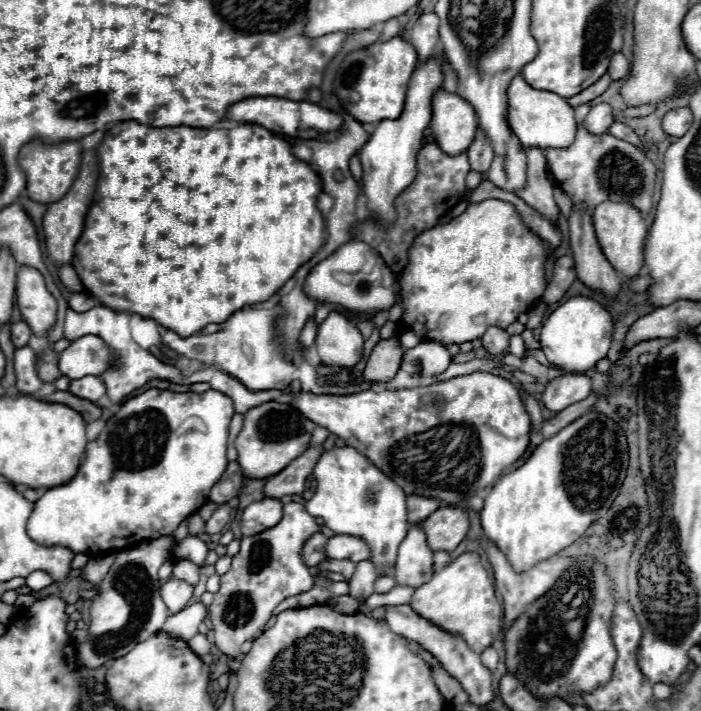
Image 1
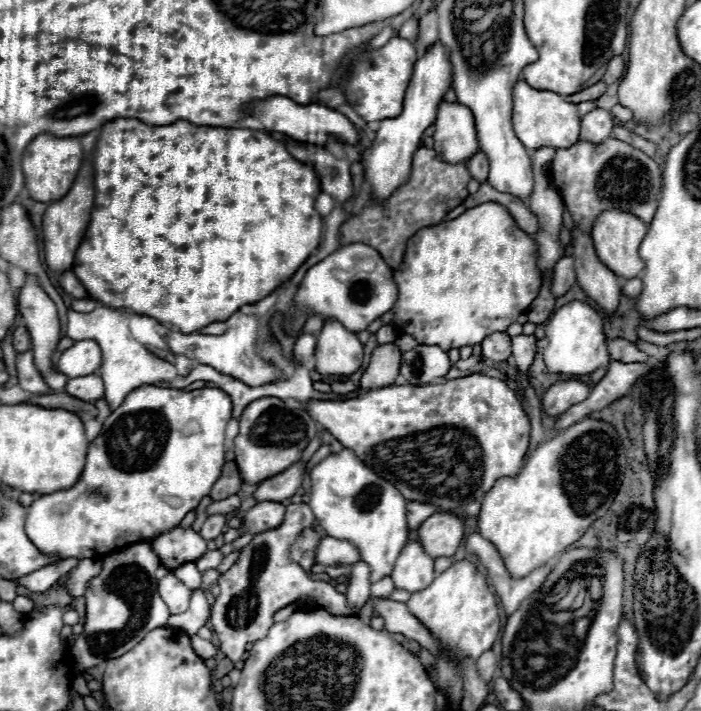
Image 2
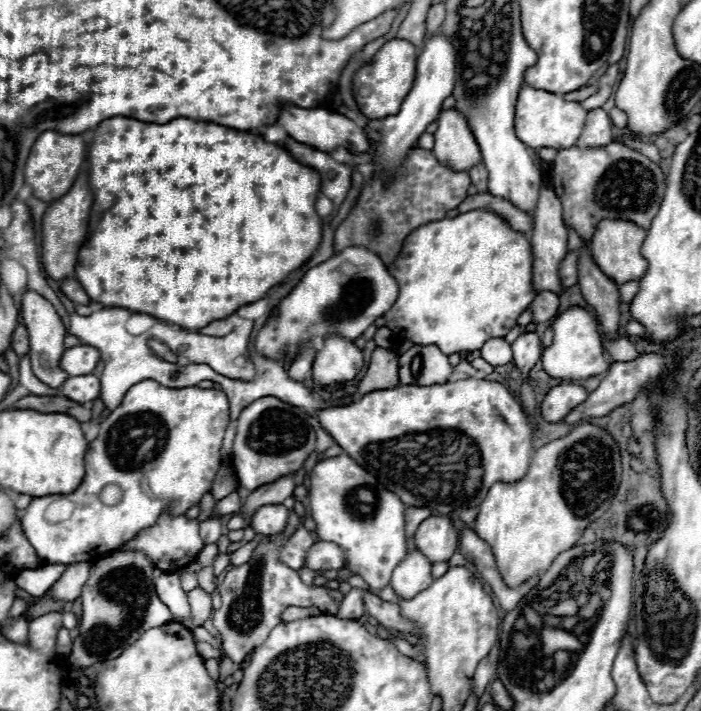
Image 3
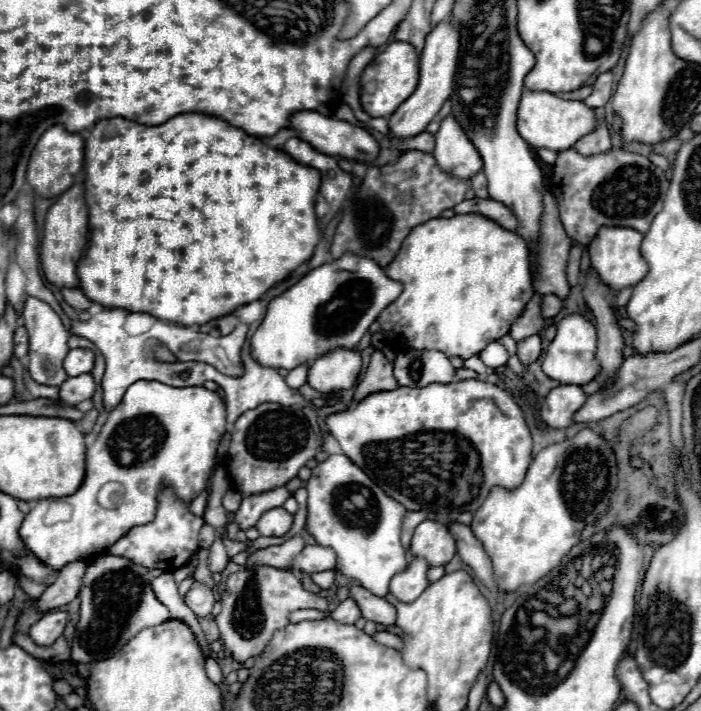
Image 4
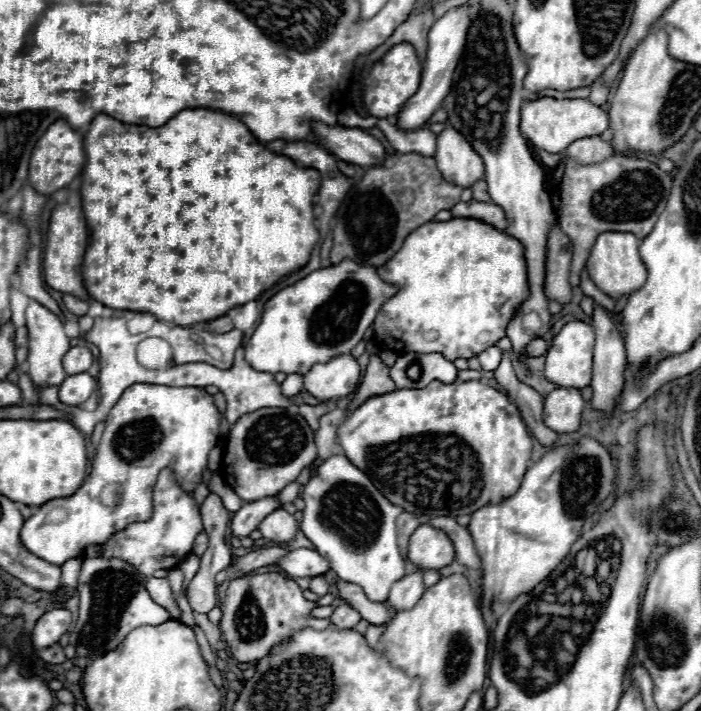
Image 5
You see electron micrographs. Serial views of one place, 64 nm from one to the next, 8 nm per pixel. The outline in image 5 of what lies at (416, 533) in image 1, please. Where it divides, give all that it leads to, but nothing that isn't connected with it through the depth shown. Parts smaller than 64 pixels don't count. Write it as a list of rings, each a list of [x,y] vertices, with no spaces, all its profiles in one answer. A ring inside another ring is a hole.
[[[416,568],[416,572],[402,576],[400,580],[396,580],[390,588],[390,596],[388,596],[388,604],[394,610],[410,610],[410,606],[414,606],[414,602],[418,602],[418,598],[422,598],[424,594],[424,582],[422,582],[422,568]]]

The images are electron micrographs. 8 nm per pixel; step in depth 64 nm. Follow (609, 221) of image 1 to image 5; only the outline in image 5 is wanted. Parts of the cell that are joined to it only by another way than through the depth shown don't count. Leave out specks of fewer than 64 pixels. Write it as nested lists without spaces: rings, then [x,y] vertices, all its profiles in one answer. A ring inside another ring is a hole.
[[[602,232],[592,246],[588,258],[588,274],[592,282],[614,300],[618,296],[632,294],[638,290],[638,286],[642,286],[642,282],[646,282],[646,266],[638,254],[638,246],[640,238],[632,232]]]

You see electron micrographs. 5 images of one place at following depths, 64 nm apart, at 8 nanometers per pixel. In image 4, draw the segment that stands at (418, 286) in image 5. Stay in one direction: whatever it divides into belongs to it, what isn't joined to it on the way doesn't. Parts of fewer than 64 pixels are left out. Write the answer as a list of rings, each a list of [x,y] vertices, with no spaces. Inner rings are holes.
[[[482,214],[434,218],[416,226],[406,236],[406,246],[402,242],[402,252],[396,254],[384,272],[404,286],[402,294],[378,316],[382,330],[388,334],[388,344],[400,338],[408,348],[442,350],[446,356],[460,356],[464,360],[478,354],[486,344],[506,336],[512,322],[534,296],[528,242]]]

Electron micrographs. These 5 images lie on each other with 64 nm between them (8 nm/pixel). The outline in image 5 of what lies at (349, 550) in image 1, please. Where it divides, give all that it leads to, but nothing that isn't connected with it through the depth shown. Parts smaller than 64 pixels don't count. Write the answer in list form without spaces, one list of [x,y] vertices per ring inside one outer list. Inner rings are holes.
[[[298,548],[298,550],[292,550],[286,558],[282,558],[282,562],[278,562],[278,570],[292,578],[316,576],[316,574],[328,572],[330,562],[318,550]]]

